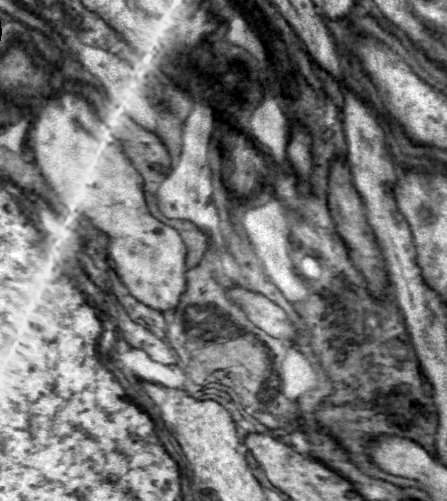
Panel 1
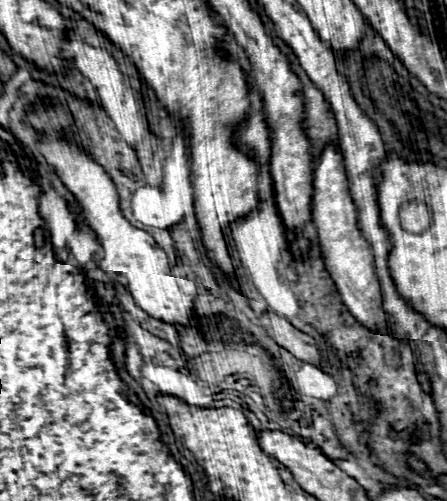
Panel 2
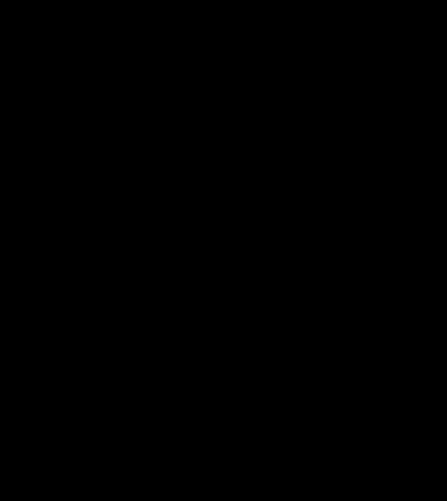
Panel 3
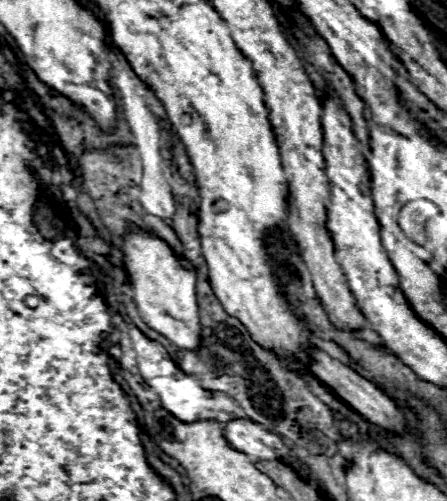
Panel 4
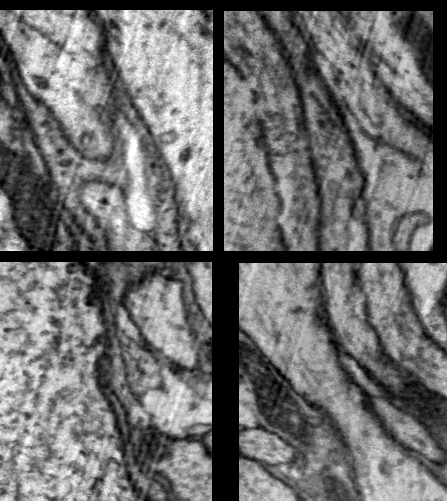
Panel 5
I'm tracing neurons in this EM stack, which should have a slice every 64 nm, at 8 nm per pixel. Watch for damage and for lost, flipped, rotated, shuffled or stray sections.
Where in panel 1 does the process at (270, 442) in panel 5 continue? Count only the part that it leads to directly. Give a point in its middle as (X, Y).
(322, 494)

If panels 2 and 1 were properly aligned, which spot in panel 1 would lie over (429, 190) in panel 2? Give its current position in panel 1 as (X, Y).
(434, 187)

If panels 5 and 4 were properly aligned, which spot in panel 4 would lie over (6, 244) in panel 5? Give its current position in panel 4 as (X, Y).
(19, 237)

